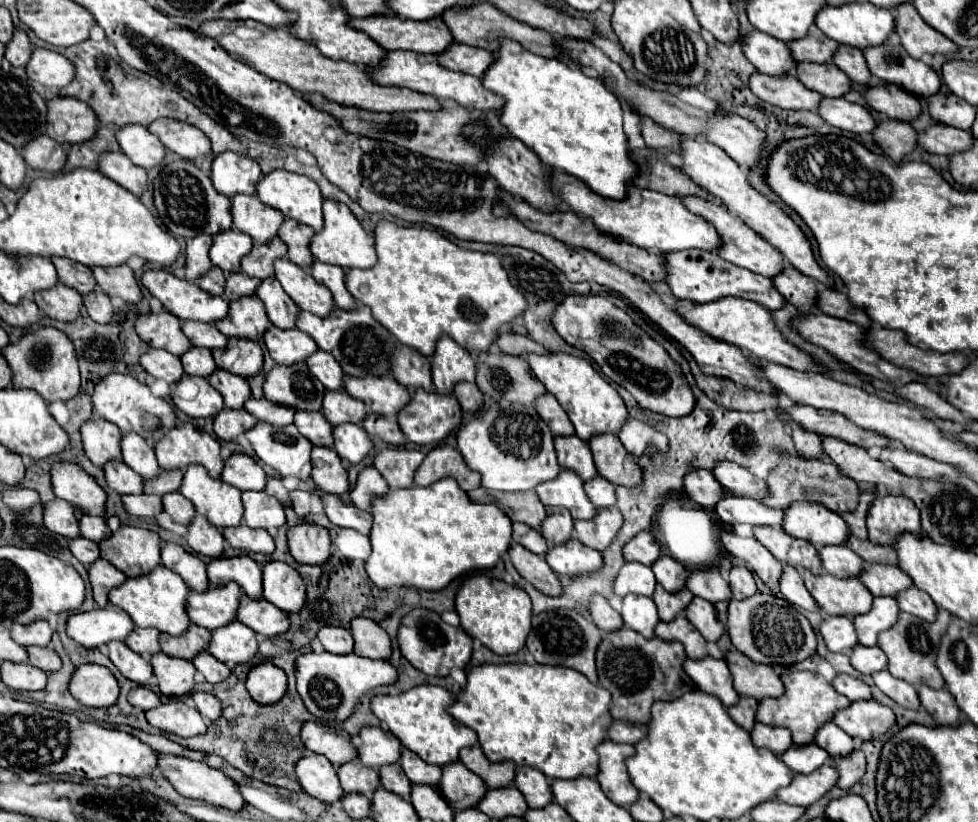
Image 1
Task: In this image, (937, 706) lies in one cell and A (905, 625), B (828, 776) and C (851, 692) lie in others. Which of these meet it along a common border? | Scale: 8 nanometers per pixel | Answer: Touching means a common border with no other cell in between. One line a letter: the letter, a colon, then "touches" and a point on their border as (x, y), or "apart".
A: touches (929, 686)
B: apart
C: apart

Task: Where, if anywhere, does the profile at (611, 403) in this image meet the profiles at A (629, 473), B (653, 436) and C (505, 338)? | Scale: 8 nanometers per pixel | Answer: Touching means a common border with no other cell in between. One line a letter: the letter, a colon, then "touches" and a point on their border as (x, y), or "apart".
A: touches (601, 433)
B: touches (621, 426)
C: touches (535, 353)

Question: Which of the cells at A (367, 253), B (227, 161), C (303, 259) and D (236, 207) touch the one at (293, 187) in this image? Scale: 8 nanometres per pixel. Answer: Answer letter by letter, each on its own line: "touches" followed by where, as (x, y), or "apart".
A: touches (322, 216)
B: touches (257, 183)
C: touches (300, 222)
D: touches (269, 205)

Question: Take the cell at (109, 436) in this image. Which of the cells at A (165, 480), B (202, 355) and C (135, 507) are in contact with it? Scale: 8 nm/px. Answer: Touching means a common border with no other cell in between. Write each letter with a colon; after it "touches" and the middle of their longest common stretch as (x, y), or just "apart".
A: apart
B: apart
C: apart

